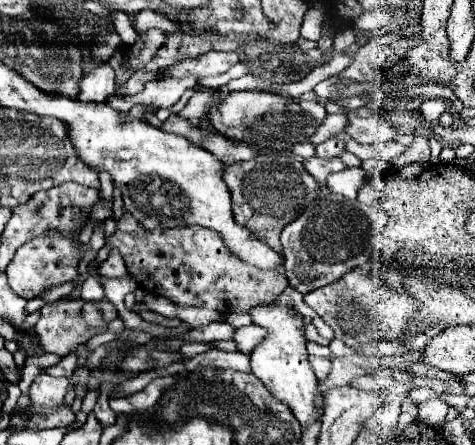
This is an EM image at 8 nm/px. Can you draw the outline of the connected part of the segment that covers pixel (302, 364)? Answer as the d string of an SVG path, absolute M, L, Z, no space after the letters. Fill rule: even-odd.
M277 300L257 304L251 310L251 320L255 326L263 326L267 330L267 336L261 344L255 346L251 352L251 370L253 374L273 392L275 398L285 402L299 424L307 426L315 422L315 390L317 390L317 378L315 372L307 360L305 344L309 342L303 334L303 316L291 306L291 304L279 304Z

